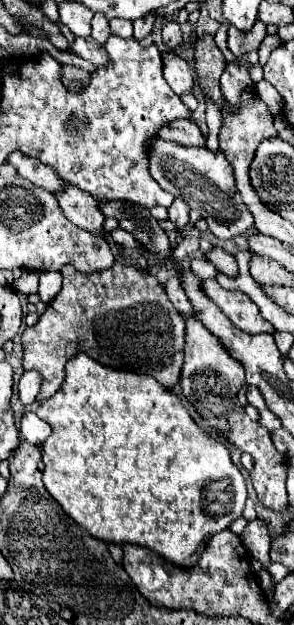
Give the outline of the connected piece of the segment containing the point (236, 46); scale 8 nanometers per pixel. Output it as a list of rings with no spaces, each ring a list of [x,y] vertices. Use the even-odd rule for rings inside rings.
[[[257,21],[255,27],[247,33],[235,29],[235,27],[229,27],[229,37],[227,37],[227,45],[229,45],[229,51],[235,55],[235,57],[241,57],[245,55],[247,51],[257,51],[263,37],[267,35],[267,25]]]

